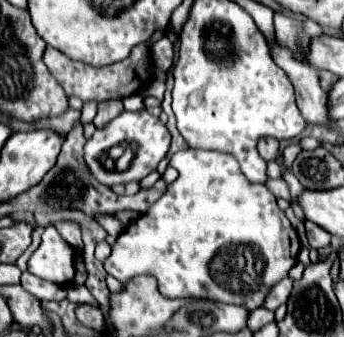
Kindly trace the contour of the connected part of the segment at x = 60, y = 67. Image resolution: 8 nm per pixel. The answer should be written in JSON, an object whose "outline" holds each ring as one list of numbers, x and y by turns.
{"outline":[[147,43,137,45,131,49,131,55,125,61,117,61,105,67,89,67,89,65,79,65,63,53,57,53,57,49,47,47,43,53,43,63,47,65,49,73,57,79,57,83,65,89,67,95,75,95,81,101,107,101,107,99,125,99,133,93,139,93,141,89,149,87,153,77,149,73,149,49]]}

